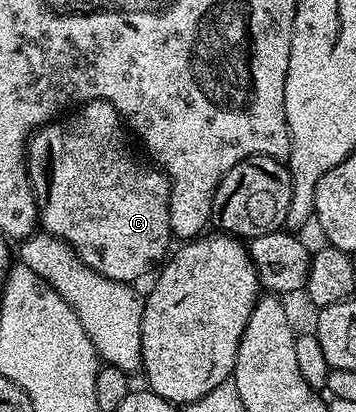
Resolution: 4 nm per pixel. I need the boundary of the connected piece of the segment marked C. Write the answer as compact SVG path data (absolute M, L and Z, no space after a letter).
M92 100L78 112L79 117L68 115L64 124L52 122L36 128L27 141L27 174L39 208L38 227L68 245L81 263L97 275L130 285L135 282L131 280L154 269L168 255L167 247L173 241L171 181L162 168L146 159L138 160L127 149L128 129L107 100Z

